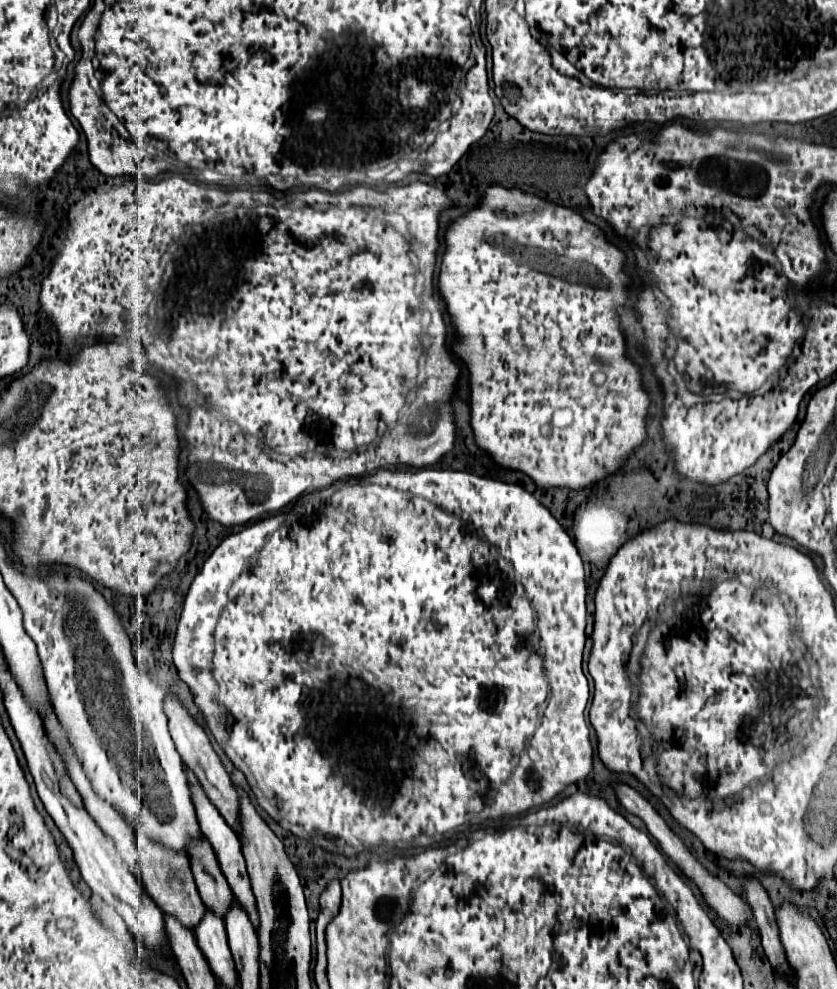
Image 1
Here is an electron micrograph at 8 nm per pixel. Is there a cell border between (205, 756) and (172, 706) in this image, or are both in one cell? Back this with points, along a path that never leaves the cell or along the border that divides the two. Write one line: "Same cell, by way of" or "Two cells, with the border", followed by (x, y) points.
Same cell, by way of (188, 731)

